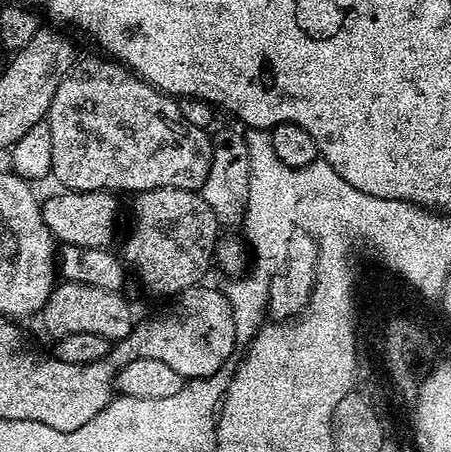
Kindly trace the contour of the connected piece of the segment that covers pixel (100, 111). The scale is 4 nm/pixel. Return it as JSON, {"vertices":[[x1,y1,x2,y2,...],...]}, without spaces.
{"vertices":[[102,55,80,59,57,86,47,111,46,123,52,138,50,175,63,190,138,194,158,188,199,190,209,175,212,137,203,133,179,109,180,101,142,80,126,64]]}

